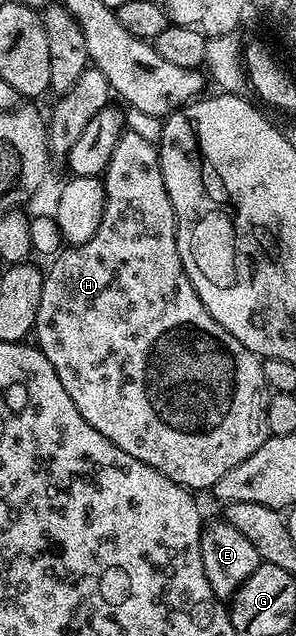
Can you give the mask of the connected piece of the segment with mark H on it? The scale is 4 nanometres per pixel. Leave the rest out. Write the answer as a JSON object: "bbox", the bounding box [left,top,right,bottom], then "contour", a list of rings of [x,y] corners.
{"bbox":[34,128,270,492],"contour":[[[132,128],[125,129],[118,140],[118,144],[114,144],[114,152],[110,152],[108,168],[102,175],[102,181],[104,184],[104,211],[94,236],[90,236],[90,240],[86,240],[86,244],[81,246],[61,249],[60,253],[51,259],[50,265],[52,267],[47,267],[44,287],[42,288],[42,304],[38,304],[38,316],[36,317],[36,329],[34,331],[35,345],[46,356],[46,360],[50,360],[54,372],[58,372],[58,380],[62,380],[62,388],[66,388],[70,400],[74,400],[74,408],[78,408],[78,412],[82,412],[82,420],[86,420],[86,424],[90,424],[90,428],[98,428],[98,432],[102,432],[102,436],[106,436],[106,440],[110,440],[110,444],[118,444],[118,448],[122,448],[122,452],[130,452],[130,456],[134,456],[134,460],[142,460],[142,464],[150,464],[158,472],[162,472],[167,478],[174,480],[174,484],[185,486],[187,490],[193,492],[199,492],[199,490],[211,491],[215,482],[222,480],[222,476],[226,476],[226,472],[230,472],[230,468],[234,468],[234,464],[242,464],[242,460],[254,456],[254,452],[258,452],[258,448],[262,448],[262,444],[270,437],[266,424],[266,408],[270,397],[270,387],[264,375],[264,363],[257,354],[250,352],[238,339],[230,336],[230,332],[226,332],[226,328],[222,328],[222,324],[218,324],[218,320],[214,320],[214,316],[210,316],[210,312],[202,304],[198,292],[194,292],[194,284],[190,280],[190,276],[186,276],[186,268],[182,268],[182,256],[178,256],[174,204],[170,204],[170,196],[166,192],[166,180],[162,180],[160,152],[157,143],[153,139],[151,142],[150,139],[143,138],[138,131],[132,130]]]}

